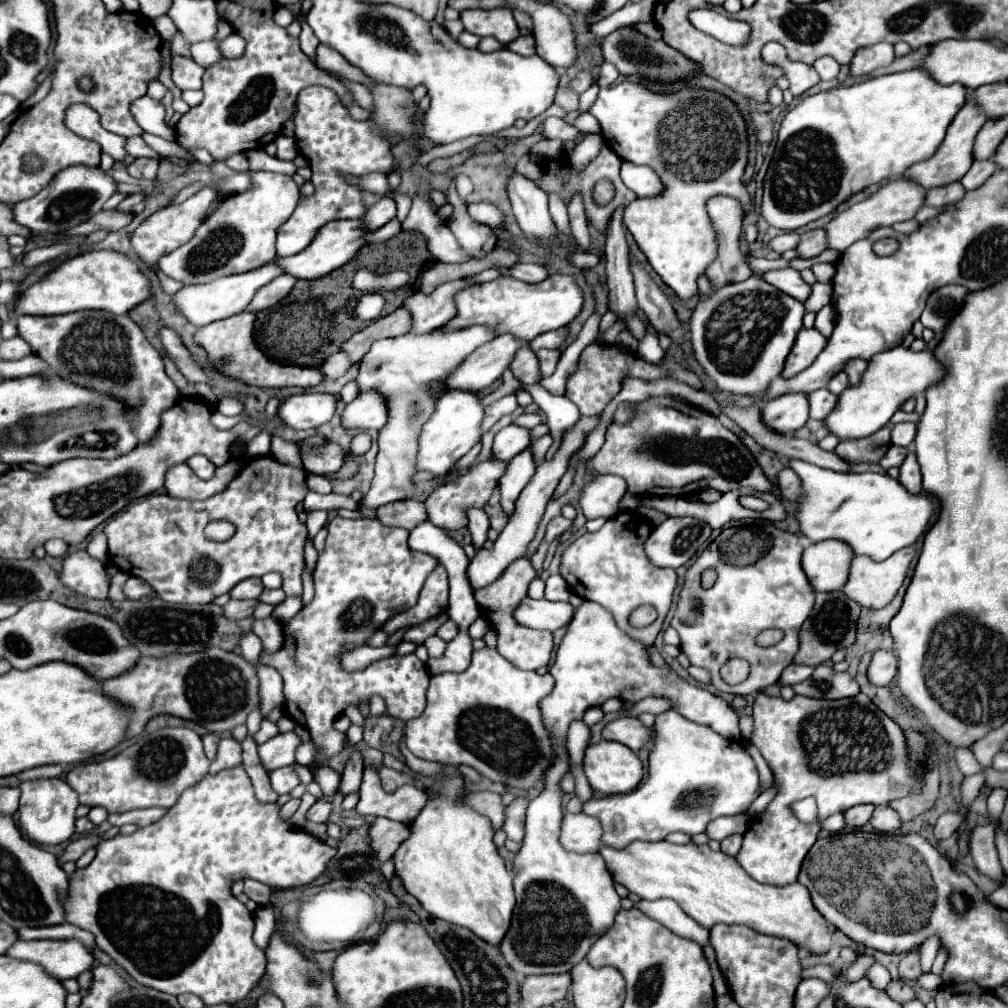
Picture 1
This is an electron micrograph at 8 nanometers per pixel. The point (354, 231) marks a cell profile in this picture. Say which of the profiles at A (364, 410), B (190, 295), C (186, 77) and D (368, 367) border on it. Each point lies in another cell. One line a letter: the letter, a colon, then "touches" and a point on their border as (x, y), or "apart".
A: apart
B: touches (278, 265)
C: apart
D: apart

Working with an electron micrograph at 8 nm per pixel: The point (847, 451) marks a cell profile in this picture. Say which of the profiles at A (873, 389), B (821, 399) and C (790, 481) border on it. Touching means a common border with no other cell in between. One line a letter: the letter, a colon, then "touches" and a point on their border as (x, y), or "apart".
A: touches (865, 436)
B: apart
C: apart

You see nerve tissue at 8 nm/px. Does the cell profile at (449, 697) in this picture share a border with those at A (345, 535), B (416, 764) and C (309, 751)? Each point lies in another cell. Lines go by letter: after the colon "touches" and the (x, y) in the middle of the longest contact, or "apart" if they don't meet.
A: touches (425, 702)
B: touches (419, 756)
C: apart

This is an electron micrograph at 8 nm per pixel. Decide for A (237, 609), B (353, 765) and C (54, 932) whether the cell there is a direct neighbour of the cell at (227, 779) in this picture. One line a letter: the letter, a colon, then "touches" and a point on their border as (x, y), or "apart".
A: apart
B: apart
C: touches (85, 929)

